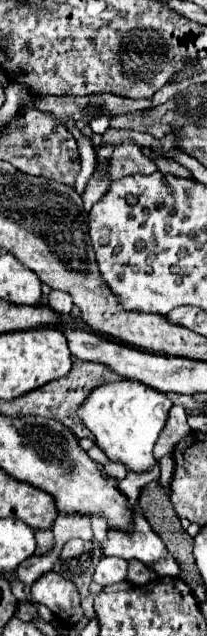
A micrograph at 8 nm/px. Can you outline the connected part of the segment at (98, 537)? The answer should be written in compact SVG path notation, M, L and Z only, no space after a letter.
M94 516L91 518L91 527L94 540L101 542L107 539L107 524L104 519Z

